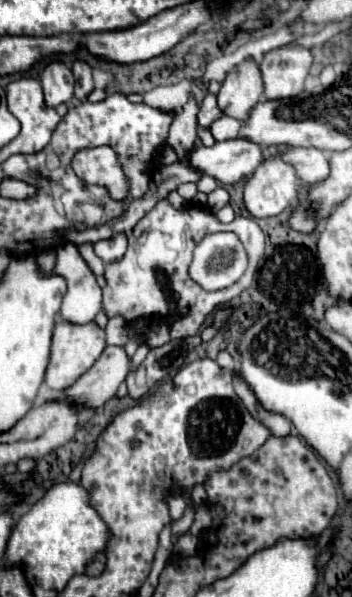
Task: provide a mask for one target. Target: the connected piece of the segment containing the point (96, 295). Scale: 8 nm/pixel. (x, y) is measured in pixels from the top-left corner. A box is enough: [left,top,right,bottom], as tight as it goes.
[52,242,102,326]

